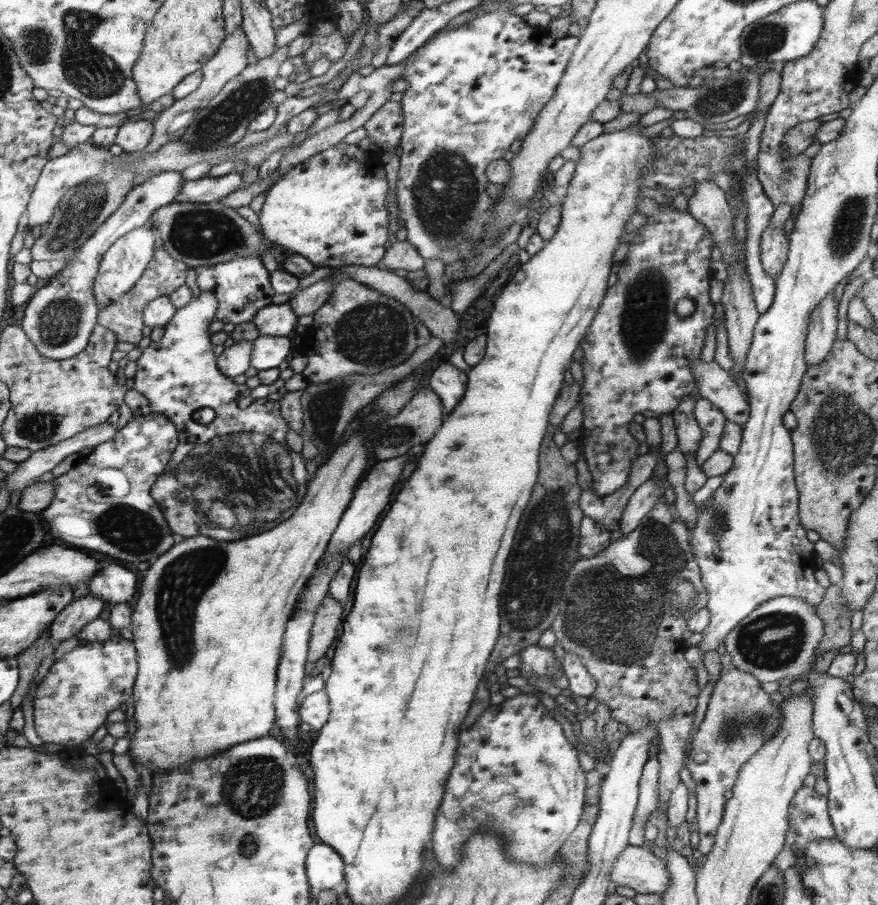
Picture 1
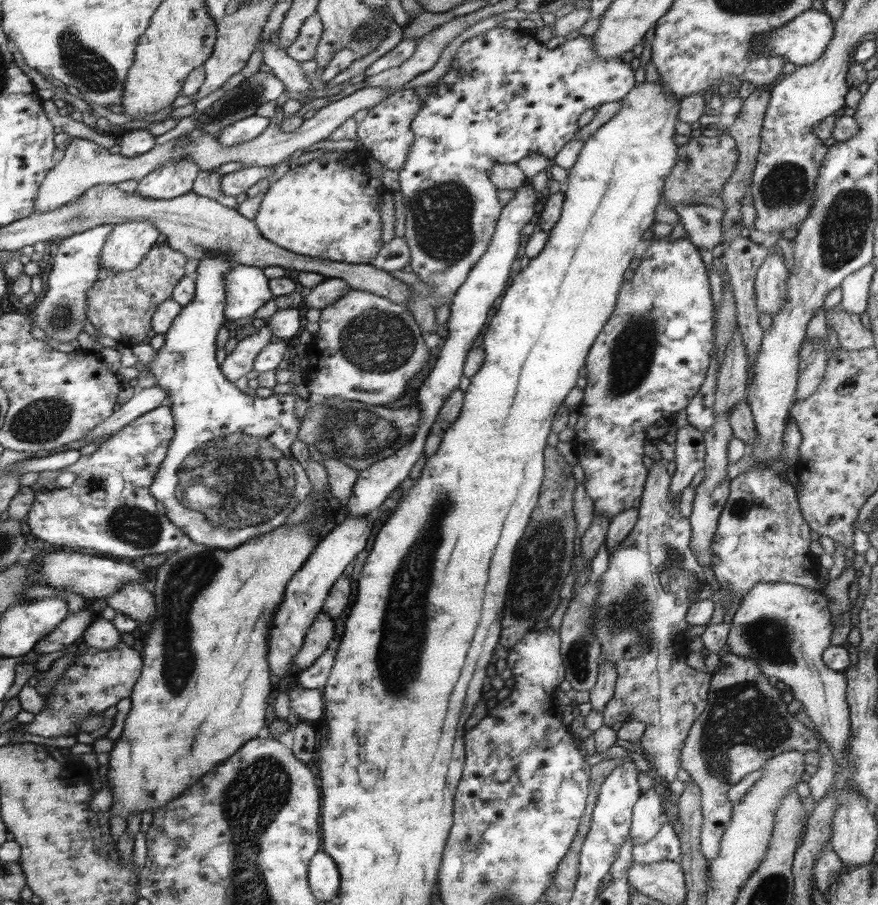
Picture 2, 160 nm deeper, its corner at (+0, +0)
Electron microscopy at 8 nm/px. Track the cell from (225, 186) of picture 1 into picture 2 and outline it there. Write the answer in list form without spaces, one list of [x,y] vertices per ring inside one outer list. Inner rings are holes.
[[[243,166],[236,172],[225,174],[220,184],[222,194],[236,197],[242,192],[247,192],[251,186],[265,178],[268,178],[270,181],[272,174],[276,172],[276,168],[277,166]]]

